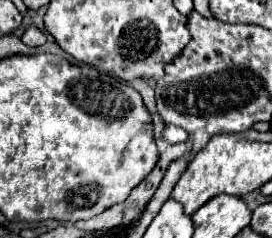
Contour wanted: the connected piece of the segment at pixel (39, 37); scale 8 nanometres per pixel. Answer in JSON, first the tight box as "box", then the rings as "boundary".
{"box":[22,25,46,47],"boundary":[[[30,25],[26,29],[26,33],[22,35],[22,43],[28,45],[28,47],[40,47],[40,45],[46,43],[46,35],[40,29],[36,29],[34,25]]]}

